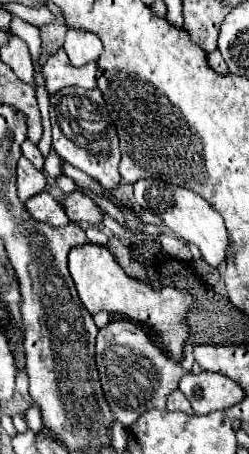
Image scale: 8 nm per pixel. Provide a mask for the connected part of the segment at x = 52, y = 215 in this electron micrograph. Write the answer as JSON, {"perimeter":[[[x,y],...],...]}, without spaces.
{"perimeter":[[[47,191],[31,197],[27,203],[25,203],[27,211],[37,219],[37,221],[45,221],[53,227],[61,227],[61,225],[67,225],[69,223],[69,217],[65,215],[65,209],[59,201],[55,201]]]}

